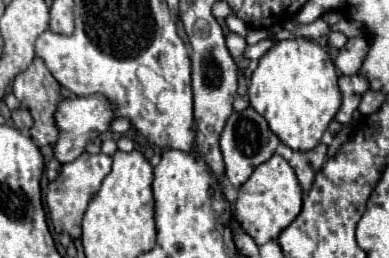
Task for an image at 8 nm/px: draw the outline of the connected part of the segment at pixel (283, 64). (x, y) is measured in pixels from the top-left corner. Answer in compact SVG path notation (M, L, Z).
M310 38L276 42L260 60L248 86L250 106L262 114L270 130L292 150L312 150L336 116L342 94L336 66L324 46Z

